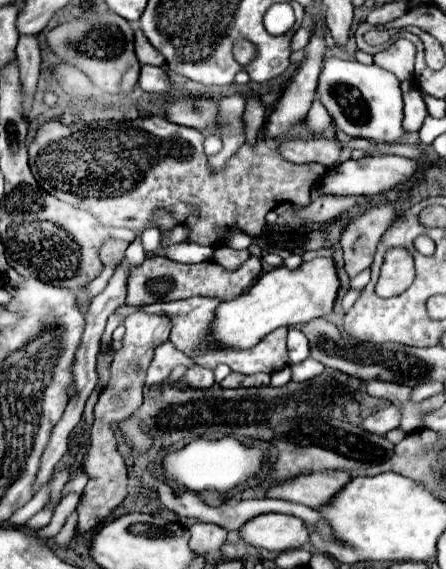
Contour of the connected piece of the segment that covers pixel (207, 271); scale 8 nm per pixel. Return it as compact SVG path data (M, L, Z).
M153 256L145 258L143 264L137 268L133 266L129 270L127 278L127 304L133 306L143 306L151 302L171 302L171 300L181 300L181 298L191 298L191 296L213 296L219 300L233 300L239 294L243 294L255 278L261 274L261 260L251 256L239 270L229 272L223 266L215 262L199 262L199 264L181 264L175 260L169 260L165 256Z

